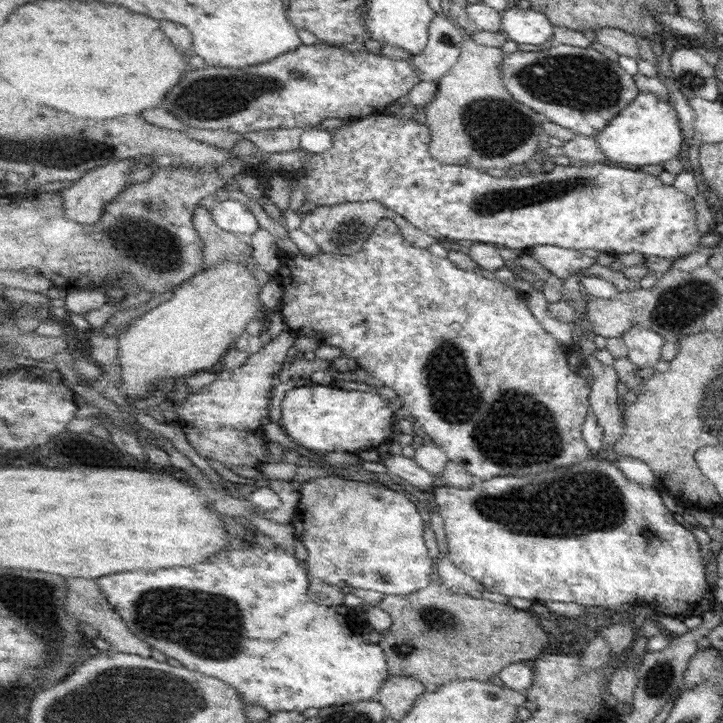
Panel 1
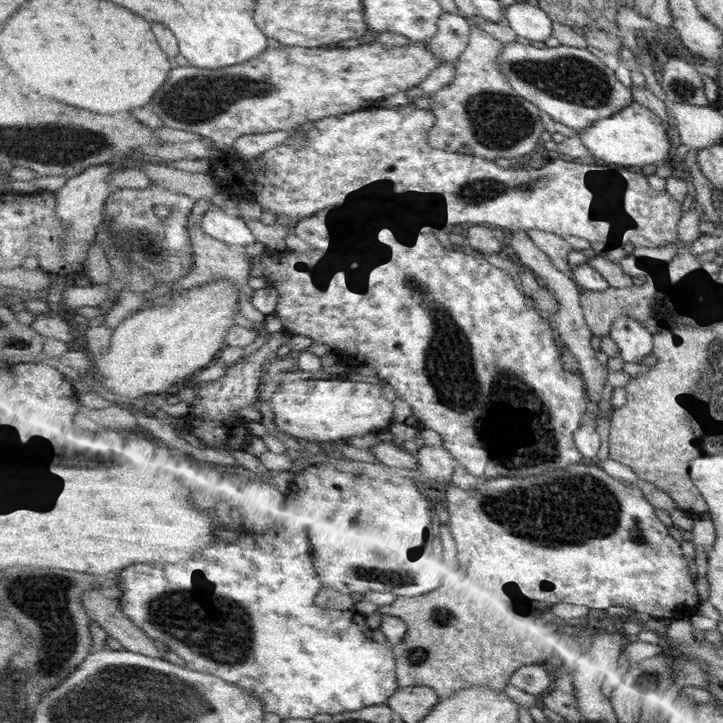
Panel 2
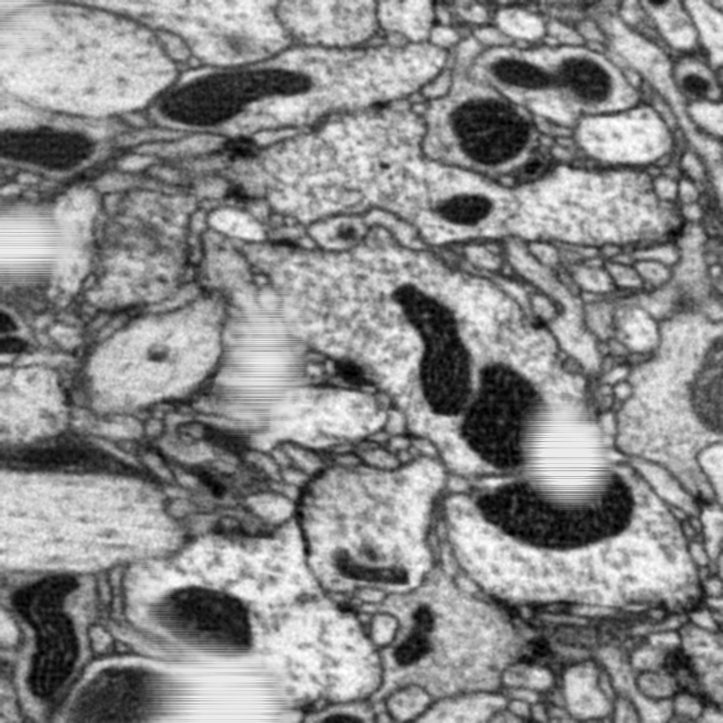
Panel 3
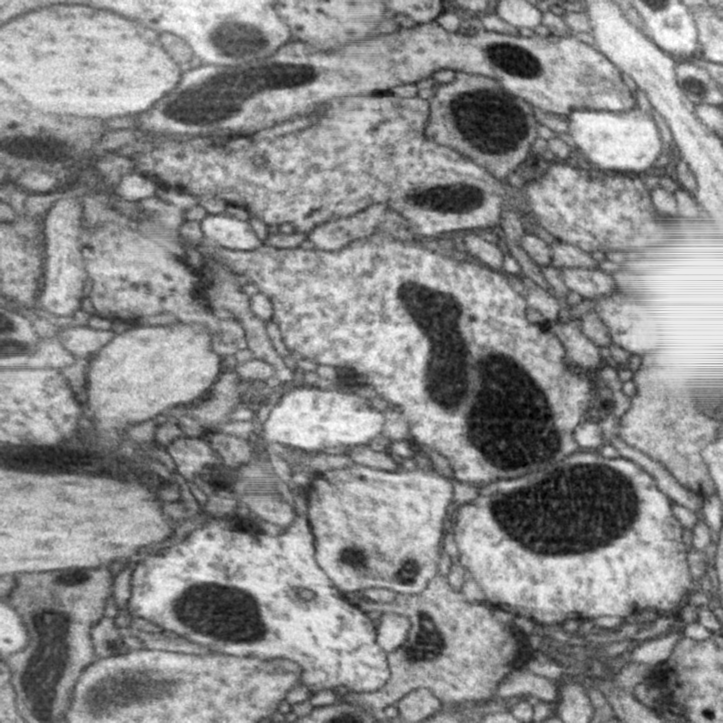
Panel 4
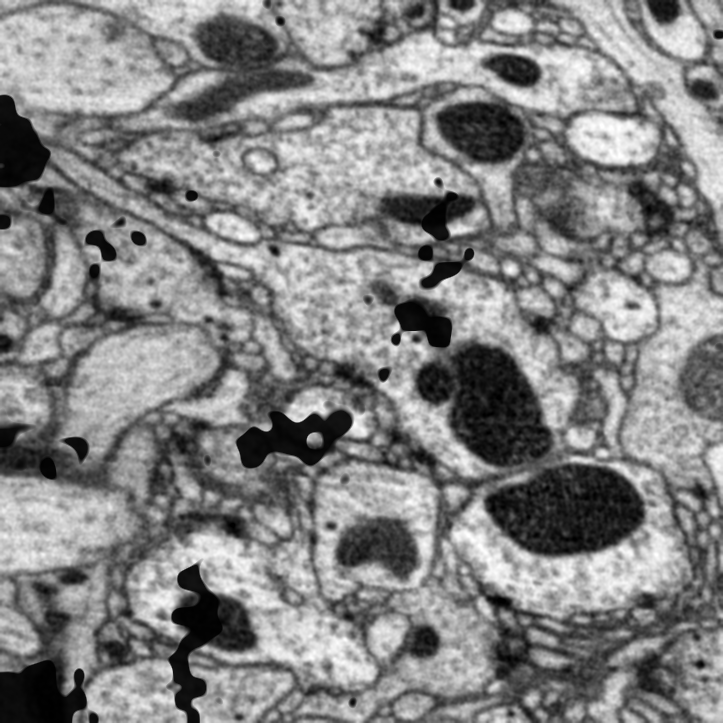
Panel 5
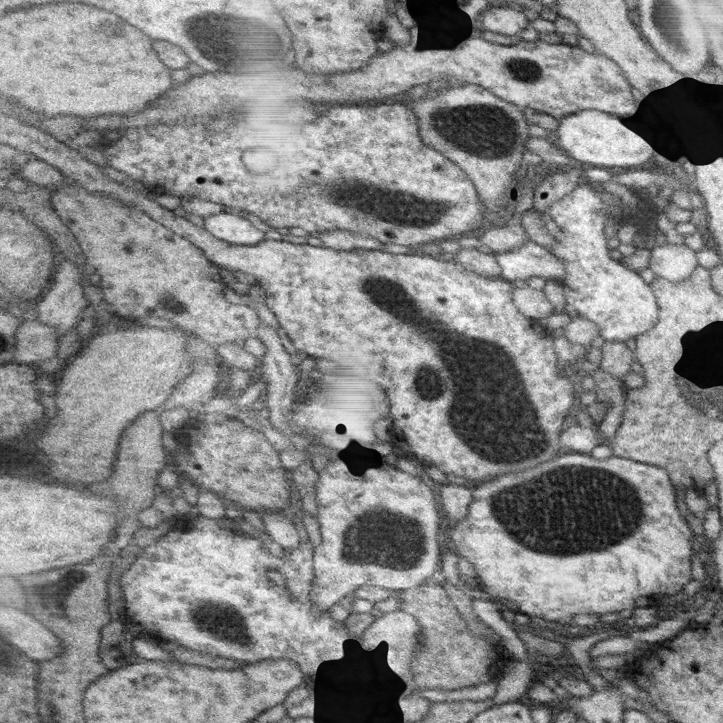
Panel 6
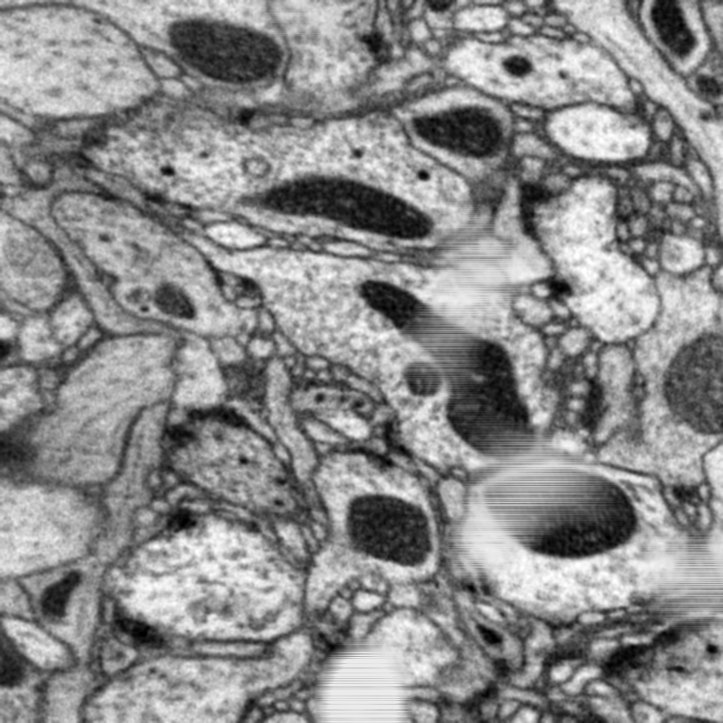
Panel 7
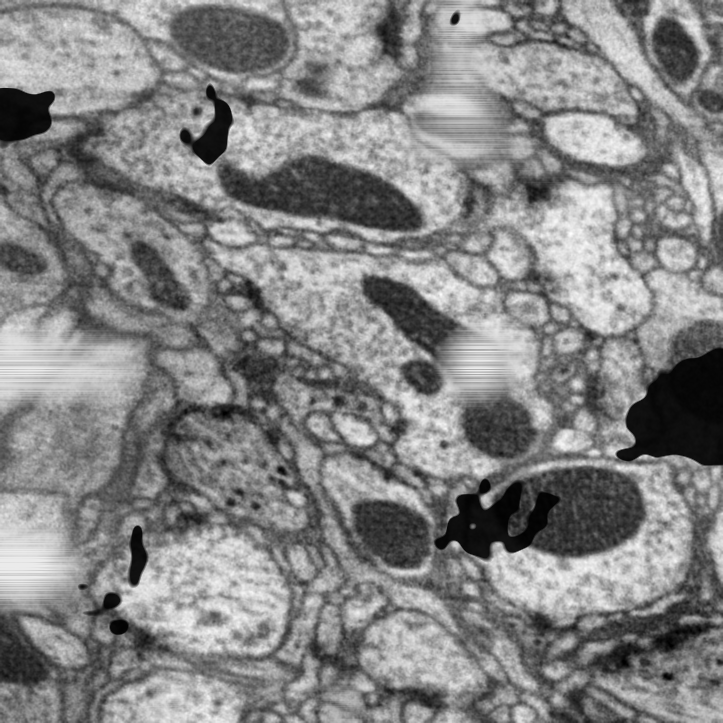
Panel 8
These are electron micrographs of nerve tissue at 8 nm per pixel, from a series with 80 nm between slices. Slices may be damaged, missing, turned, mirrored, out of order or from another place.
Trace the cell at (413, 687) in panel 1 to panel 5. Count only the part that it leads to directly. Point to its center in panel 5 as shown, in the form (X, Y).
(411, 708)

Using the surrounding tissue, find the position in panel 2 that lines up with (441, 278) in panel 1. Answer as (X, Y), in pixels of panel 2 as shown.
(441, 261)

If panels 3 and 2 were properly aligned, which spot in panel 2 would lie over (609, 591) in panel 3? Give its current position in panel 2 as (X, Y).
(602, 594)

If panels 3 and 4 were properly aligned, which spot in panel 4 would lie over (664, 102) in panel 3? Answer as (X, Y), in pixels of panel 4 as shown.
(659, 102)

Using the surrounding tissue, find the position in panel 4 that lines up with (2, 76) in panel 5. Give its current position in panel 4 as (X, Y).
(11, 78)

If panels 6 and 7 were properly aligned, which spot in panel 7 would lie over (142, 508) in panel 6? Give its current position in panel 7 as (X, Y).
(144, 504)

